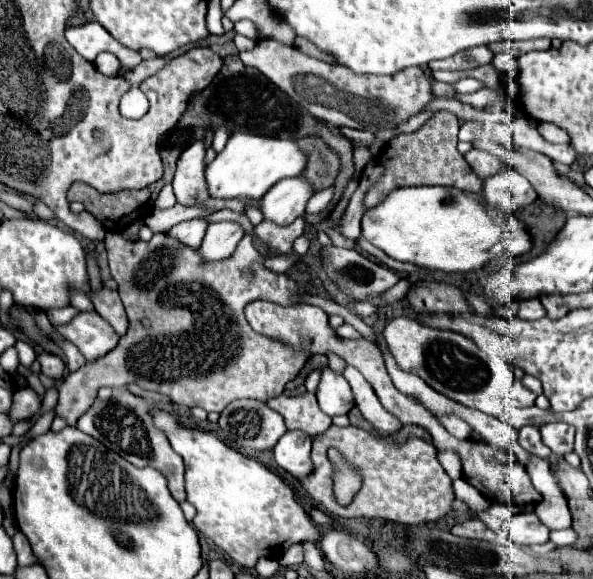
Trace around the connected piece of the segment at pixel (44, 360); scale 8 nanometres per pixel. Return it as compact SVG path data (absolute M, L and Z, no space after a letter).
M44 351L44 353L38 355L38 361L40 361L40 365L42 365L42 373L44 373L44 375L48 375L48 377L52 377L52 379L56 379L56 381L62 379L62 375L64 375L64 363L62 363L60 357Z

